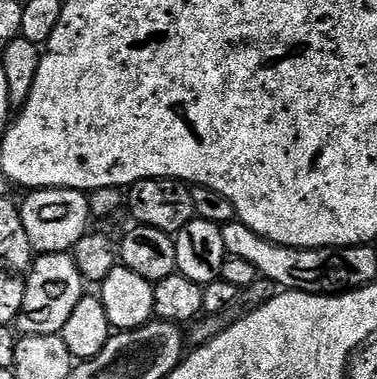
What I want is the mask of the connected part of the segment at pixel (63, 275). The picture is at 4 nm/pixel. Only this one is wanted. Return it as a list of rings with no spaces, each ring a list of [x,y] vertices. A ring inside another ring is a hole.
[[[73,253],[38,254],[25,279],[24,308],[20,308],[20,316],[16,323],[17,333],[36,336],[61,334],[64,324],[68,324],[72,316],[72,308],[76,308],[76,304],[80,304],[84,297],[84,279]]]

